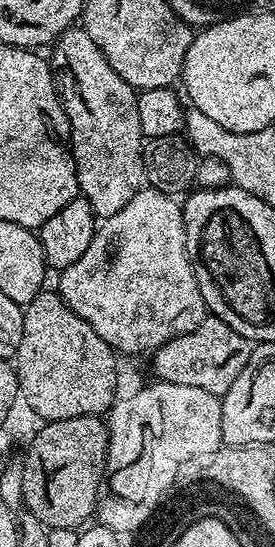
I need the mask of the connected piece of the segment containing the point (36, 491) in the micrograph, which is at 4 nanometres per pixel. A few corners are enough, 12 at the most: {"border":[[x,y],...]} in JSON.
{"border":[[99,415],[46,422],[23,462],[44,525],[95,517],[110,432]]}

